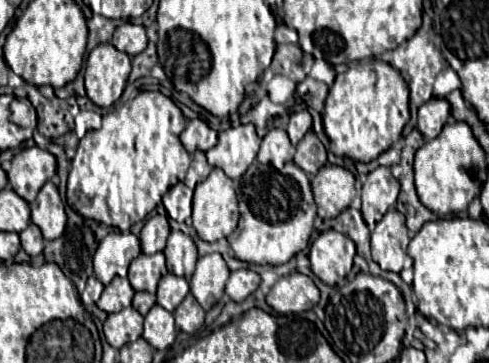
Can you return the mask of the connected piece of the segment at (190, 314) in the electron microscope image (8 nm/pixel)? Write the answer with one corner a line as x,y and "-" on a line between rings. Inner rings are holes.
187,294
187,298
183,300
183,306
179,306
179,310
175,310
173,316
175,316
175,324
179,326
179,330
189,332
189,334
199,330
205,320
203,308
191,294

